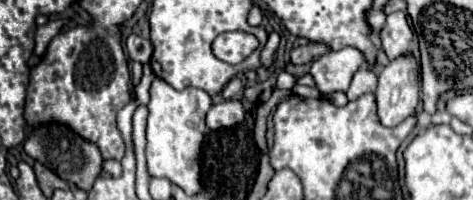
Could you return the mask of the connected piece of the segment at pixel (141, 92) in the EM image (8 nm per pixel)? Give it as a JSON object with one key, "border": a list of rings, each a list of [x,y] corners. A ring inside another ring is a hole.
{"border":[[[144,65],[144,77],[142,77],[142,81],[138,83],[138,87],[136,87],[136,99],[134,99],[134,101],[148,101],[148,99],[150,99],[148,89],[150,89],[152,79],[154,79],[154,73],[150,71],[150,65]]]}

